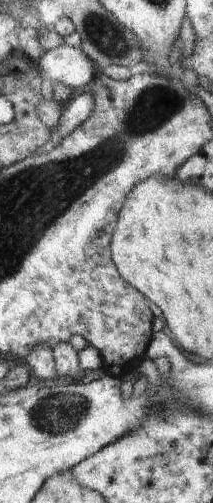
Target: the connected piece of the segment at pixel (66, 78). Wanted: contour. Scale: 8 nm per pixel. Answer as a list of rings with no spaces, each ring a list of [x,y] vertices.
[[[67,43],[46,51],[39,62],[49,79],[71,88],[87,86],[99,73],[96,63],[83,48],[71,47]]]

